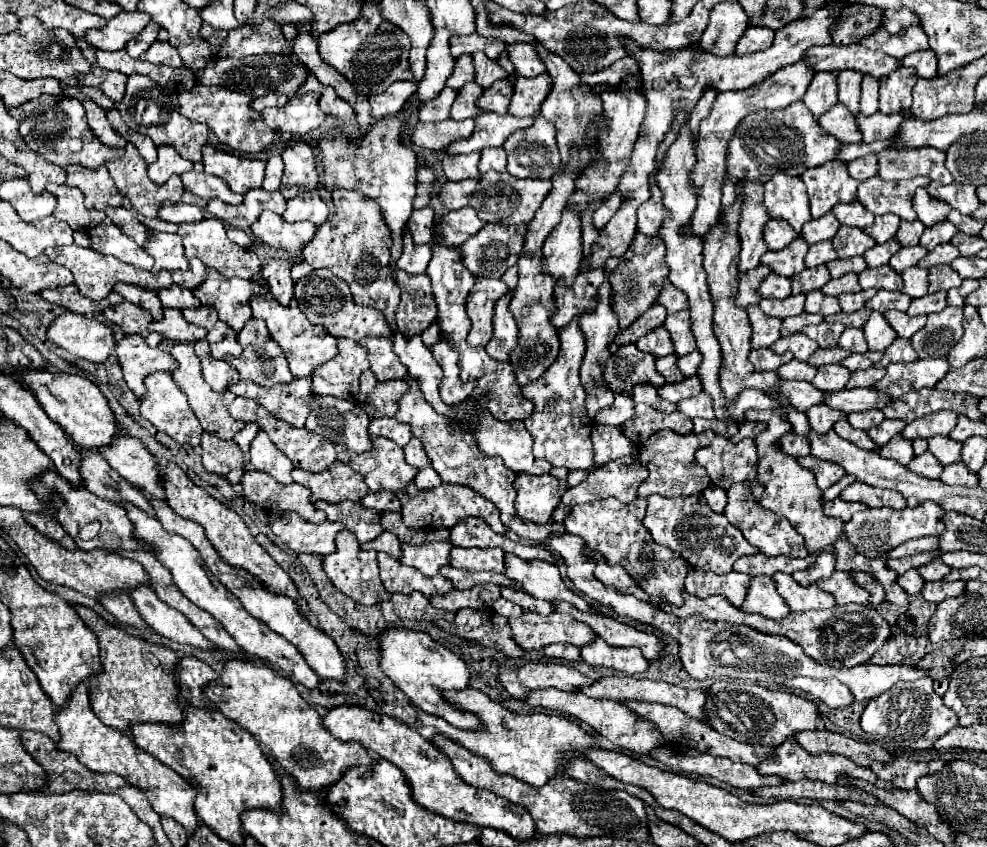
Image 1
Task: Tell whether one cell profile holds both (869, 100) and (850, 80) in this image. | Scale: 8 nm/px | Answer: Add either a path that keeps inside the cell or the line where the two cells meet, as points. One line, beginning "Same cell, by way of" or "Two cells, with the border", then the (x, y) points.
Two cells, with the border (861, 112), (859, 104), (861, 99), (861, 82), (863, 81), (864, 74)

